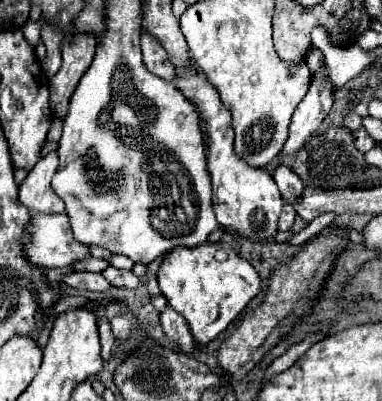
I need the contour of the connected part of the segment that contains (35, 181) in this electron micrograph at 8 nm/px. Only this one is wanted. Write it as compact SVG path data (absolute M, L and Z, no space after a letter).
M49 152L33 166L29 176L19 186L19 202L23 206L27 206L29 210L39 210L39 212L65 210L63 200L51 188L51 178L57 172L57 166L59 166L57 152Z

